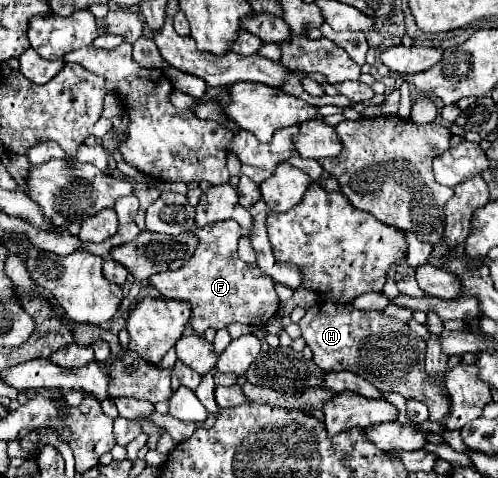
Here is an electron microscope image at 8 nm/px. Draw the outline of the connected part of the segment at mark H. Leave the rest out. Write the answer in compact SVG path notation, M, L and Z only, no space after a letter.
M327 301L309 307L299 327L301 337L313 351L313 361L323 371L351 371L373 383L377 389L423 401L429 407L431 423L445 419L449 413L445 391L425 377L425 341L411 331L407 323L387 317L383 311L359 311L351 305Z

